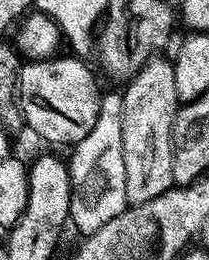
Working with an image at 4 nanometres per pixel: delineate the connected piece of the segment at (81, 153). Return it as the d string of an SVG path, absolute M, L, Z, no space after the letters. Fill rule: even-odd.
M104 92L99 98L99 114L97 123L93 123L93 131L85 135L70 150L69 168L71 170L71 194L69 195L69 221L72 226L80 229L80 234L86 235L105 227L109 219L117 219L121 211L127 209L127 196L125 195L125 155L121 151L121 115L123 114L123 94Z

